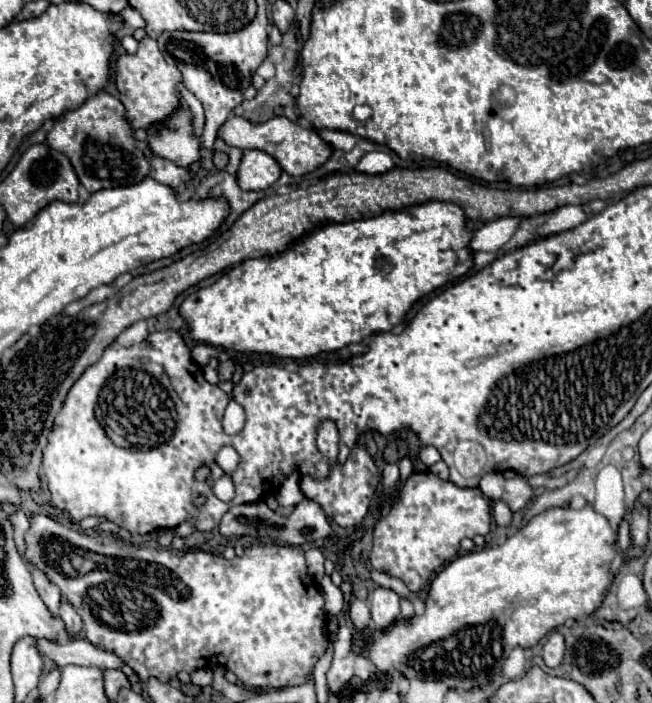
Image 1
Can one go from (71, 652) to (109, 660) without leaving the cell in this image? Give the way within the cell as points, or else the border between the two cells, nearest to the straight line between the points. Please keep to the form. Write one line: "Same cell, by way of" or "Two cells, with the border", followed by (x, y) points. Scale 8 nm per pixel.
Same cell, by way of (90, 654)

